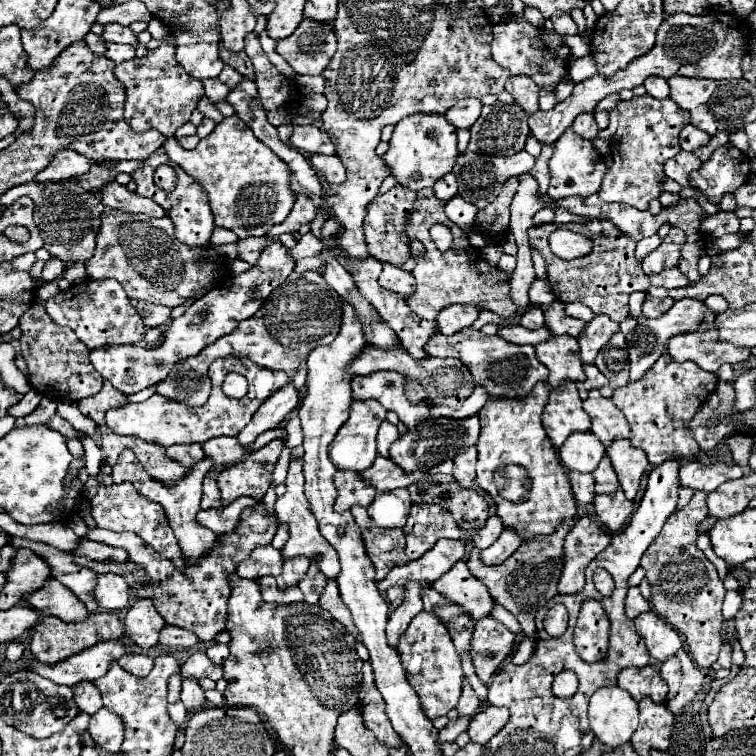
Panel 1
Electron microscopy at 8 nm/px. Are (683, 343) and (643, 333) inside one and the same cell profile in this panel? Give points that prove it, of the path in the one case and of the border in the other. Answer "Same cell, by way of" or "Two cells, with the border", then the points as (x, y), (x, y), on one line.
Two cells, with the border (666, 352), (667, 343), (670, 341), (670, 338), (673, 338), (675, 335), (678, 334), (696, 331), (701, 327)

